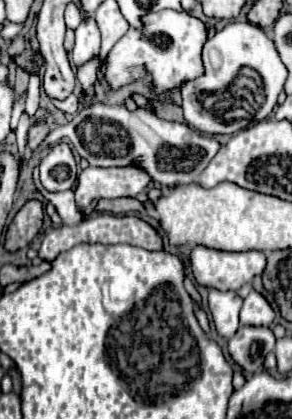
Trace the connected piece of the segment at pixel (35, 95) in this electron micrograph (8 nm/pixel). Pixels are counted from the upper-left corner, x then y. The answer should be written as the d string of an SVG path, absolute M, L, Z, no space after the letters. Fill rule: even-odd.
M31 71L31 79L29 79L29 89L27 89L27 115L35 125L35 115L39 109L39 91L41 91L41 77L39 73Z

